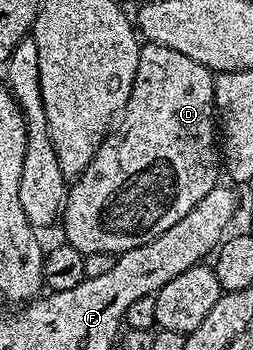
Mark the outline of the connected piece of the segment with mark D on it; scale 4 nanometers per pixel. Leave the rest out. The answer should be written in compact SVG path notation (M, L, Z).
M146 43L138 52L138 68L136 69L136 81L132 85L132 93L126 102L124 114L117 120L116 126L107 135L100 149L92 157L88 169L69 184L68 194L64 204L64 210L60 216L60 227L66 230L65 242L77 249L82 255L92 253L108 253L117 256L128 249L136 249L164 233L164 229L172 229L180 217L192 213L194 206L219 182L220 175L220 147L216 142L216 108L214 106L214 80L215 72L210 71L204 65L192 61L192 57L184 57L184 53L176 53L176 49L168 49L164 45Z

